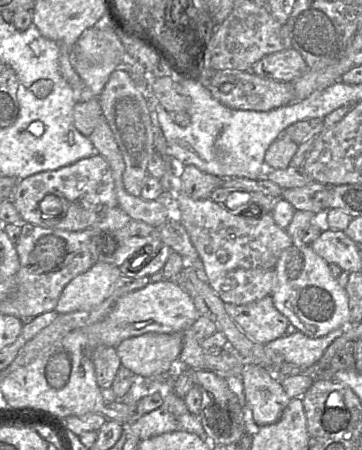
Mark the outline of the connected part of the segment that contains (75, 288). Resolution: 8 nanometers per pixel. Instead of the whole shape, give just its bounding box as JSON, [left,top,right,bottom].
[55,262,121,314]

